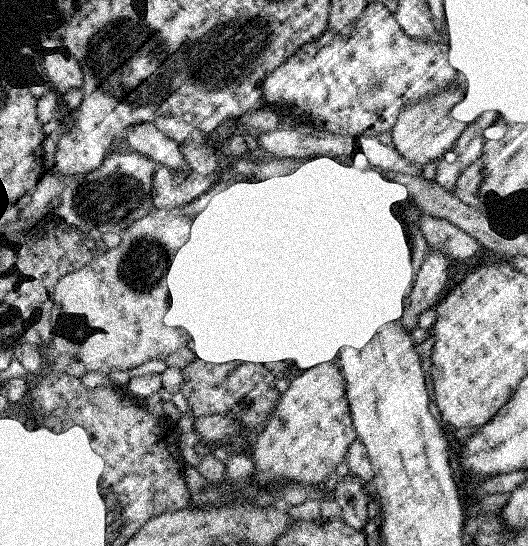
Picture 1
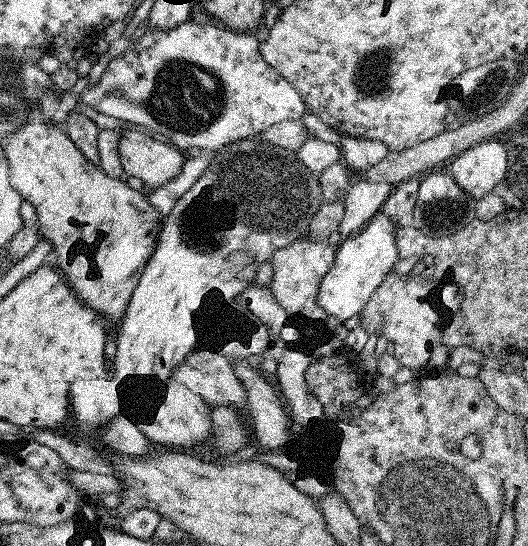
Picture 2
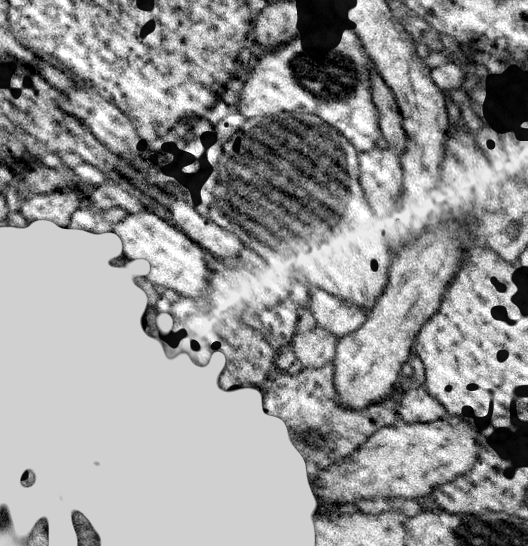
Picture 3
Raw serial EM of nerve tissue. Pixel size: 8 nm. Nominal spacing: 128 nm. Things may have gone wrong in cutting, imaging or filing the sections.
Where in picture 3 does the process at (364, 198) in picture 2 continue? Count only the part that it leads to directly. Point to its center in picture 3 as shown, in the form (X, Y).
(222, 242)

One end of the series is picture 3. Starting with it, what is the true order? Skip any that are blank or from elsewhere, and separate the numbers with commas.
3, 2, 1

